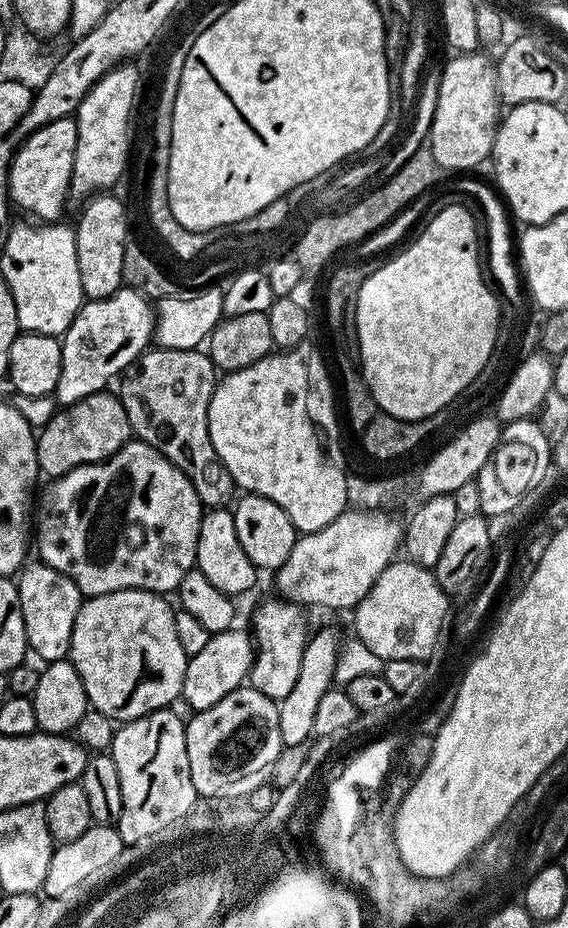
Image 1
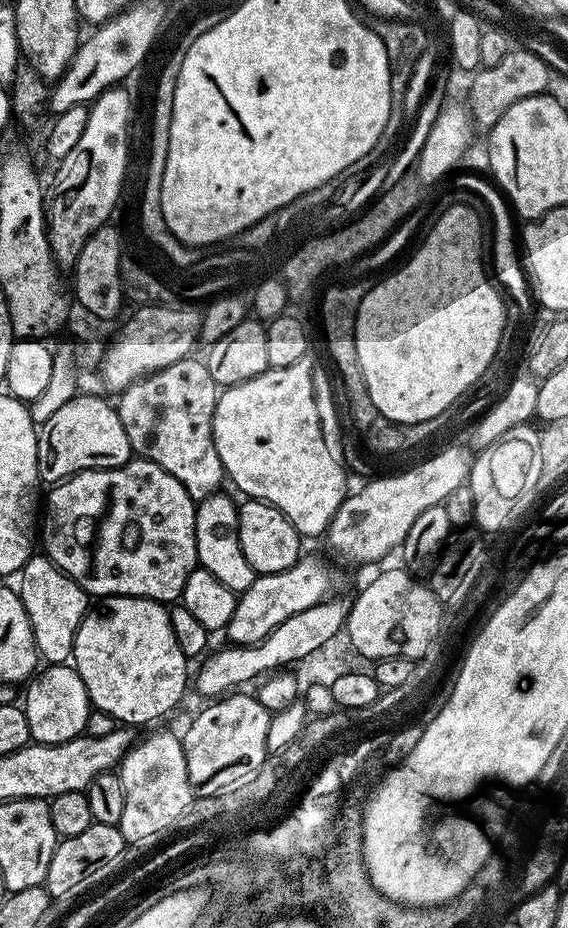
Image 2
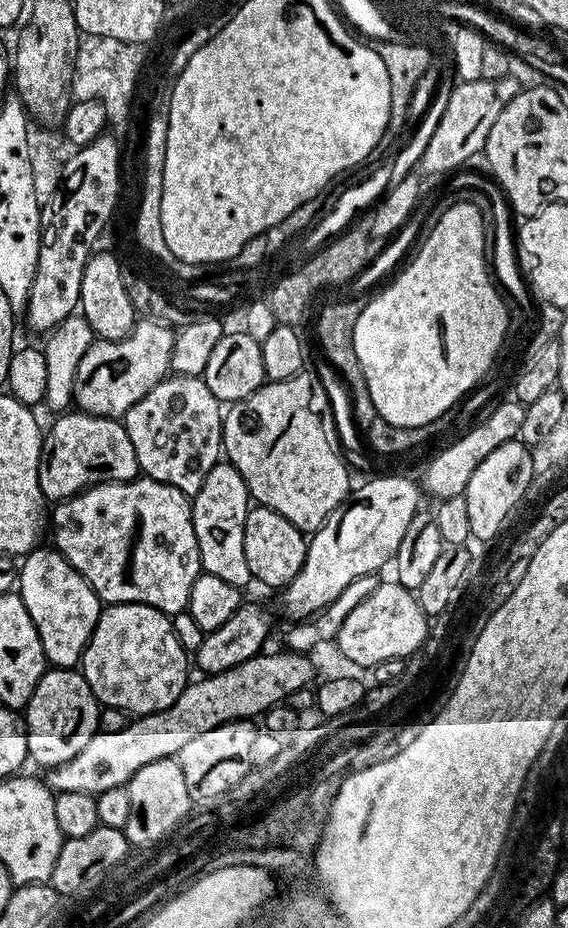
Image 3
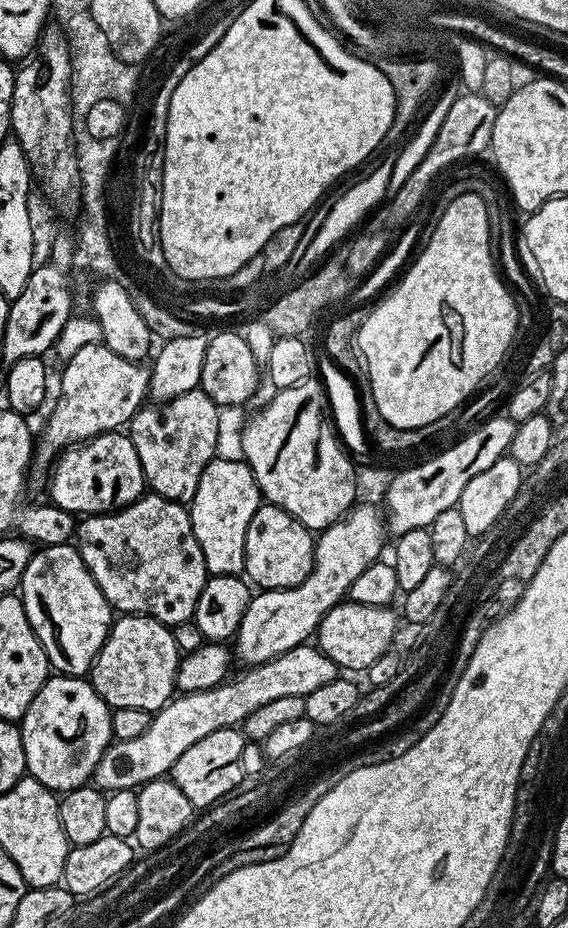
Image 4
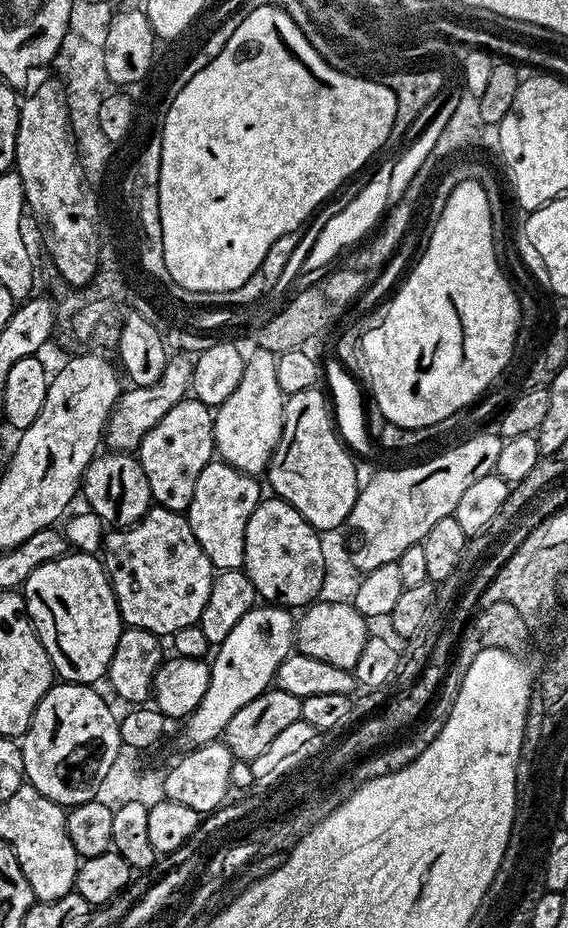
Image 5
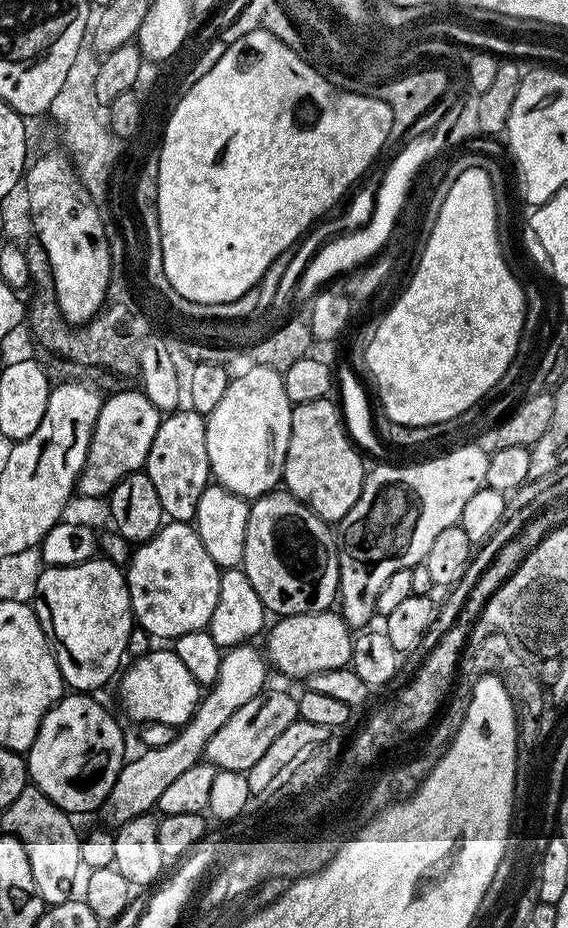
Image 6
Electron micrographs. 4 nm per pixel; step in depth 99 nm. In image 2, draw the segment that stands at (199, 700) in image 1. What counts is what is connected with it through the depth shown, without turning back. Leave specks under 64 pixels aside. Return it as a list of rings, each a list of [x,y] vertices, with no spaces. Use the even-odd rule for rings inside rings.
[[[336,599],[323,600],[318,606],[310,606],[310,610],[302,610],[302,614],[294,614],[291,618],[286,618],[286,622],[274,626],[274,630],[270,630],[270,634],[266,634],[262,642],[227,646],[228,648],[216,653],[213,651],[197,672],[195,669],[194,684],[196,680],[197,690],[204,696],[212,696],[208,698],[223,697],[233,690],[243,689],[240,687],[250,683],[251,680],[259,681],[265,674],[275,673],[281,666],[295,666],[319,647],[331,645],[335,641],[335,636],[345,631],[350,607],[347,599],[345,601]]]

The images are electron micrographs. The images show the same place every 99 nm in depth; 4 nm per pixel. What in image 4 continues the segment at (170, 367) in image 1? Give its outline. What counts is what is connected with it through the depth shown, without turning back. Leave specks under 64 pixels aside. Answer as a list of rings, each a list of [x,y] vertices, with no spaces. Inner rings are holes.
[[[195,388],[186,394],[178,394],[164,403],[145,403],[132,415],[130,435],[134,442],[134,450],[138,450],[138,462],[142,462],[144,483],[155,495],[185,506],[191,505],[194,490],[198,490],[198,478],[202,478],[202,470],[206,470],[206,466],[217,455],[216,443],[220,440],[220,412],[221,409],[205,392]]]

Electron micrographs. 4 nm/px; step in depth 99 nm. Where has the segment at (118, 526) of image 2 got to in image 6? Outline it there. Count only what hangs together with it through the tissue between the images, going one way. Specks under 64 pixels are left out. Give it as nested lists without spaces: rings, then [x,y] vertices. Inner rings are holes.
[[[168,520],[161,524],[150,539],[137,543],[131,549],[131,556],[126,565],[130,606],[135,623],[145,628],[149,637],[161,636],[168,642],[175,641],[176,637],[182,634],[207,629],[210,618],[214,614],[214,606],[218,606],[221,571],[214,558],[206,554],[206,546],[202,546],[202,538],[198,538],[195,527],[191,523],[183,520]]]

